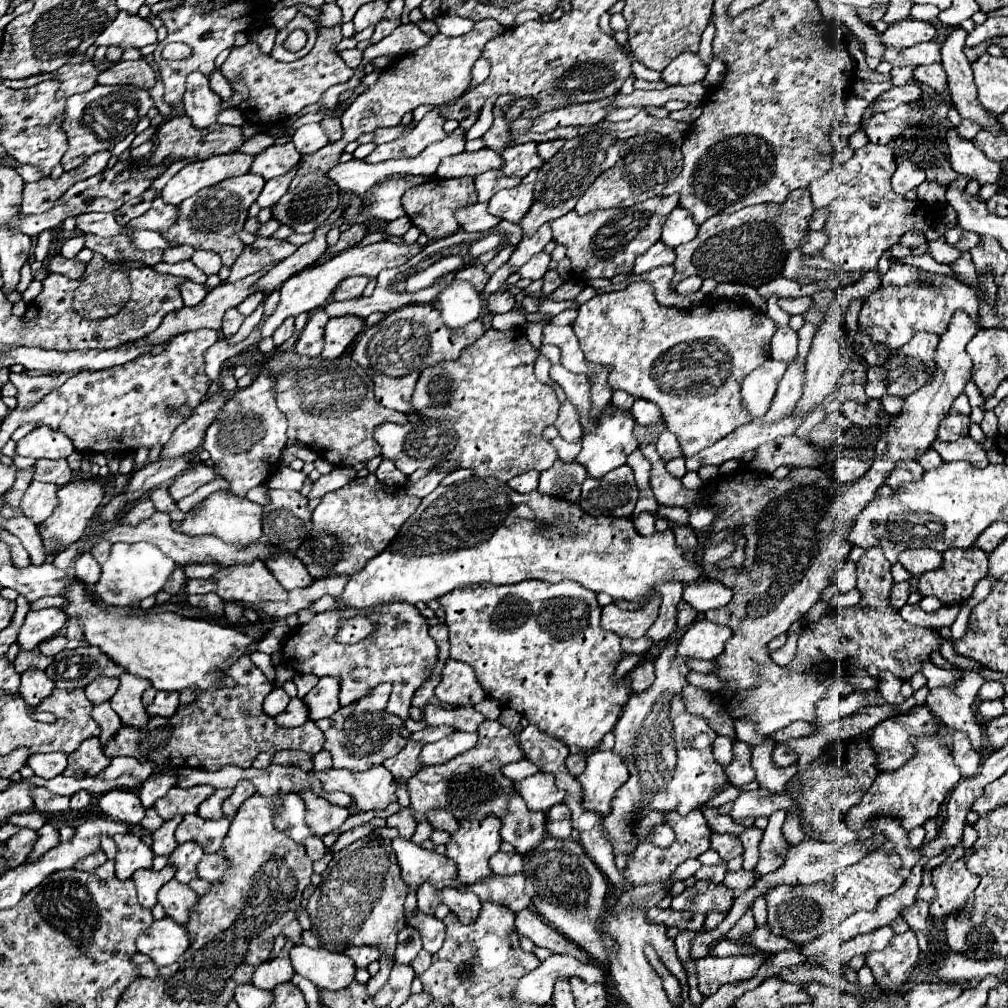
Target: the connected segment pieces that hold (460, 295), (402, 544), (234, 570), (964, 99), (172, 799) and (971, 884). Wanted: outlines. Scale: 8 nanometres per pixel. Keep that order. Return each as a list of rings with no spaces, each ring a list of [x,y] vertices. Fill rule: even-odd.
[[[453,280],[437,298],[441,320],[447,328],[459,330],[481,314],[481,298],[469,282]]]
[[[471,476],[451,486],[439,486],[429,496],[425,496],[415,514],[393,538],[393,542],[379,556],[371,558],[363,570],[349,578],[345,592],[335,598],[337,604],[341,604],[341,618],[335,640],[341,644],[357,644],[371,636],[377,630],[377,624],[371,622],[369,612],[377,606],[393,602],[431,602],[439,600],[455,588],[471,584],[517,584],[531,578],[545,582],[573,580],[597,594],[605,592],[613,600],[641,602],[643,598],[651,596],[653,586],[657,586],[659,582],[673,578],[689,584],[701,574],[703,570],[697,566],[697,562],[687,562],[683,558],[683,550],[675,548],[675,536],[671,530],[655,532],[651,538],[643,538],[635,532],[629,518],[595,518],[583,512],[577,502],[565,502],[539,490],[519,494],[491,476]],[[525,506],[529,508],[531,518],[521,516],[521,510]],[[345,610],[353,610],[355,616],[345,616]]]
[[[255,560],[251,564],[223,566],[211,578],[207,578],[207,580],[191,578],[191,580],[187,580],[185,592],[187,594],[215,592],[225,602],[241,602],[245,606],[247,604],[255,604],[259,600],[283,600],[283,598],[287,598],[287,592],[283,590],[283,586],[279,582],[275,582],[275,576],[271,576],[269,570],[267,570],[267,566],[263,566],[263,562],[259,562],[259,560]]]
[[[955,26],[941,46],[941,64],[947,72],[949,96],[963,118],[969,118],[977,122],[981,128],[997,134],[1003,130],[1003,126],[999,126],[999,122],[995,122],[995,116],[991,116],[987,110],[983,110],[983,106],[979,106],[979,100],[975,94],[971,62],[967,60],[963,52],[965,36],[967,32],[961,26]]]
[[[193,786],[193,788],[171,788],[159,802],[153,804],[157,814],[171,820],[175,814],[195,814],[199,804],[215,792],[213,786]]]
[[[963,858],[955,862],[941,862],[933,868],[931,876],[933,886],[937,890],[937,900],[931,906],[931,916],[937,920],[945,918],[949,912],[957,908],[963,908],[967,904],[967,898],[979,884],[977,874],[969,872]]]

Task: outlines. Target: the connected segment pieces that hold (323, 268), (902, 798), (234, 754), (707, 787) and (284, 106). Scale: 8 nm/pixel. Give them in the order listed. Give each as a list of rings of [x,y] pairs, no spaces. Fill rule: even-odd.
[[[377,242],[377,244],[369,244],[369,246],[353,246],[353,248],[349,248],[349,250],[341,252],[341,254],[325,260],[325,262],[319,262],[315,266],[309,266],[307,270],[301,270],[299,274],[291,276],[281,286],[281,300],[279,300],[277,308],[267,318],[261,318],[261,322],[255,326],[255,330],[261,334],[261,340],[263,338],[269,338],[283,324],[285,318],[299,316],[301,312],[311,312],[311,310],[323,306],[329,300],[329,296],[335,292],[335,288],[345,278],[349,278],[349,276],[369,276],[369,278],[375,278],[385,268],[397,268],[397,266],[401,266],[411,256],[415,256],[417,250],[421,250],[419,244]]]
[[[915,738],[915,758],[907,762],[907,766],[901,766],[893,772],[881,772],[877,774],[871,788],[865,792],[861,804],[853,806],[847,816],[845,824],[855,834],[859,834],[863,828],[873,824],[873,820],[881,816],[893,816],[901,822],[905,830],[921,826],[927,818],[937,816],[941,804],[949,796],[949,792],[957,786],[961,780],[961,770],[955,766],[951,758],[951,750],[945,744],[943,738]]]
[[[247,654],[231,666],[231,674],[239,686],[235,690],[219,690],[215,698],[199,698],[199,702],[191,702],[189,706],[179,706],[177,712],[169,718],[151,716],[143,728],[137,726],[121,726],[115,736],[103,746],[107,758],[115,756],[133,756],[145,758],[155,764],[153,772],[161,772],[163,768],[203,768],[203,770],[219,770],[219,766],[235,764],[239,768],[249,768],[257,754],[269,752],[275,754],[279,750],[303,750],[309,754],[317,754],[323,746],[323,732],[315,726],[315,722],[305,722],[301,728],[285,728],[275,724],[273,718],[263,714],[263,700],[273,690],[267,682],[265,674],[249,660]]]
[[[677,638],[667,640],[661,654],[653,660],[655,682],[651,684],[651,688],[647,692],[633,694],[627,700],[627,706],[623,708],[623,714],[613,728],[615,750],[619,750],[619,754],[623,754],[623,758],[627,760],[627,766],[629,766],[629,780],[625,782],[625,786],[621,790],[617,790],[611,814],[603,818],[603,824],[609,832],[609,840],[613,844],[615,854],[617,852],[633,852],[637,848],[637,840],[633,838],[633,832],[625,826],[631,824],[635,820],[635,816],[643,814],[643,810],[663,810],[663,812],[677,810],[679,814],[687,814],[687,812],[703,806],[703,802],[707,802],[707,798],[713,798],[719,790],[729,786],[723,766],[717,764],[717,760],[713,756],[713,742],[715,742],[717,734],[709,728],[705,718],[695,716],[685,710],[681,692],[689,684],[687,674],[691,670],[687,666],[689,658],[677,656],[677,642],[679,642]]]
[[[323,28],[317,36],[315,48],[301,60],[291,64],[275,62],[269,54],[259,54],[259,46],[247,42],[243,48],[233,48],[225,64],[221,66],[221,74],[233,86],[233,98],[229,102],[221,102],[223,108],[239,108],[247,122],[257,126],[269,126],[283,116],[295,116],[305,106],[321,100],[325,90],[335,84],[347,82],[355,70],[351,70],[337,54],[335,46],[341,42],[341,28]],[[241,74],[237,82],[235,76]]]

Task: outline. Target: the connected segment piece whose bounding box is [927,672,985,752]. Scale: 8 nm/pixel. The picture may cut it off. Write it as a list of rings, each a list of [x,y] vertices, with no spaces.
[[[967,672],[957,684],[933,688],[927,696],[929,710],[937,714],[937,718],[941,718],[943,724],[947,724],[949,728],[953,728],[953,722],[957,722],[959,730],[965,730],[969,734],[977,752],[985,748],[985,742],[981,738],[981,728],[975,718],[969,716],[969,710],[983,682],[985,680],[977,672]]]

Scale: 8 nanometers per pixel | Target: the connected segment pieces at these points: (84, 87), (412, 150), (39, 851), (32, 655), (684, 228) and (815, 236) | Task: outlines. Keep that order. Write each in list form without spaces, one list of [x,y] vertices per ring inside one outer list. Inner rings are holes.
[[[77,54],[75,58],[71,58],[67,64],[61,66],[57,74],[57,80],[61,82],[59,86],[59,94],[63,94],[65,98],[77,94],[77,92],[87,92],[95,86],[95,76],[101,70],[97,70],[93,66],[93,62],[83,62],[83,56]]]
[[[427,112],[407,136],[377,146],[365,158],[365,162],[383,162],[383,160],[391,160],[391,158],[411,158],[411,156],[421,154],[429,144],[443,140],[445,136],[447,134],[443,132],[443,118],[437,112]]]
[[[45,824],[43,828],[39,828],[39,830],[37,830],[37,834],[39,834],[39,840],[35,842],[35,846],[33,846],[33,850],[31,850],[31,854],[27,856],[27,860],[25,860],[25,862],[35,862],[35,860],[37,860],[37,858],[41,858],[43,854],[47,854],[53,846],[57,846],[57,844],[59,844],[57,828],[55,828],[55,826],[51,826],[51,824]]]
[[[35,646],[33,650],[19,650],[19,654],[17,654],[13,664],[15,664],[15,670],[19,670],[19,674],[21,674],[23,670],[29,670],[31,666],[39,666],[39,670],[45,670],[51,662],[53,662],[53,658],[43,656],[39,652],[39,648]]]
[[[677,206],[677,208],[669,214],[667,222],[663,224],[661,242],[663,242],[665,246],[677,248],[679,244],[685,244],[685,242],[689,242],[691,238],[695,238],[697,228],[699,228],[699,226],[693,222],[693,216],[691,216],[687,210],[683,210],[683,208]]]
[[[817,230],[817,232],[809,232],[807,238],[803,240],[803,254],[817,254],[827,246],[827,232],[825,230]]]

